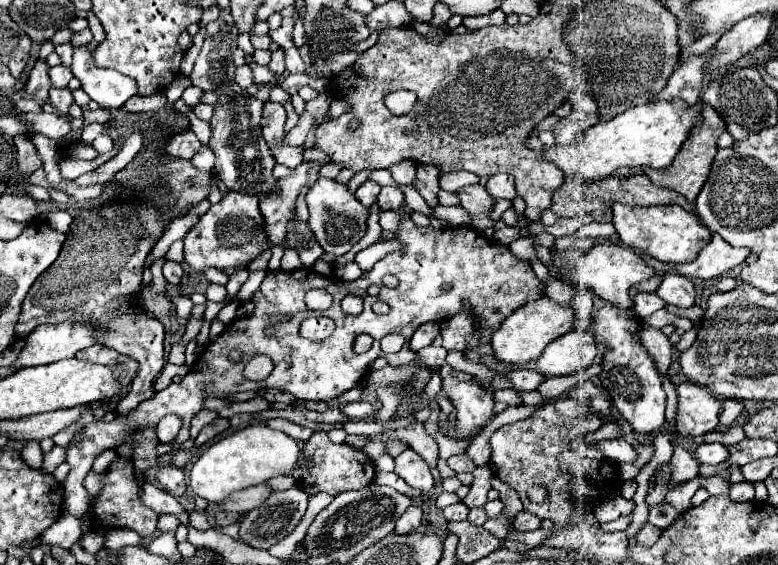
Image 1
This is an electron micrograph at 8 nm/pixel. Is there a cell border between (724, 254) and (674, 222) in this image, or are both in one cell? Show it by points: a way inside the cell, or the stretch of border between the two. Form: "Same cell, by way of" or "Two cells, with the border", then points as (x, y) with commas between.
Two cells, with the border (642, 255), (652, 256), (664, 263), (689, 263), (697, 258), (699, 252), (710, 242), (712, 233)

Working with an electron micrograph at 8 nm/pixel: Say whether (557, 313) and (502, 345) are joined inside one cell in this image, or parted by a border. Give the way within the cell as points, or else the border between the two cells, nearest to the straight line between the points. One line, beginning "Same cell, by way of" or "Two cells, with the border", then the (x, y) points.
Same cell, by way of (531, 328)

